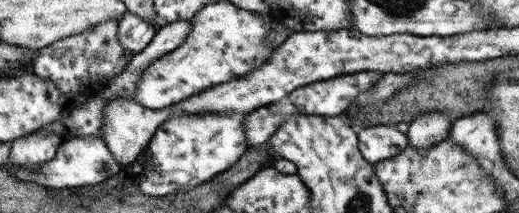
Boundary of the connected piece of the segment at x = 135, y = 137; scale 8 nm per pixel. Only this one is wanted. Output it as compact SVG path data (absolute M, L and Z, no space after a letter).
M124 98L110 100L104 108L104 125L101 127L100 136L113 153L116 162L126 167L137 160L158 126L169 118L170 106L165 109L153 110L141 106L134 100Z

